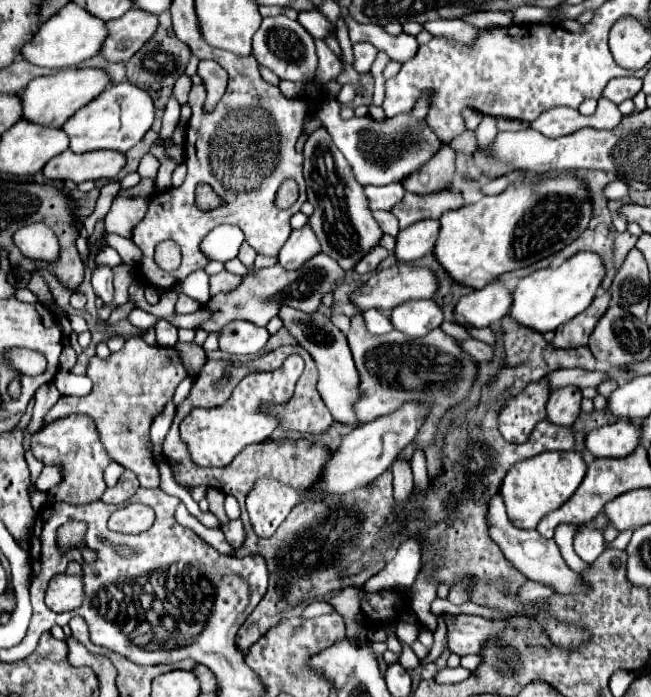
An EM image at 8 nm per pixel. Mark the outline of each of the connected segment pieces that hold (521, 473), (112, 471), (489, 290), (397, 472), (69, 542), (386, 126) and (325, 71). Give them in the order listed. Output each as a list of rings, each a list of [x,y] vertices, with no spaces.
[[[552,451],[540,453],[532,459],[516,463],[500,487],[508,519],[520,529],[536,529],[536,525],[552,511],[562,507],[562,503],[578,489],[586,475],[586,465],[578,451]]]
[[[110,463],[108,465],[108,469],[106,469],[106,485],[108,487],[112,487],[112,485],[116,485],[116,481],[118,481],[118,477],[124,473],[124,467],[120,467],[118,463]]]
[[[500,281],[460,297],[454,307],[454,323],[464,327],[488,327],[500,321],[512,305],[512,295]]]
[[[394,461],[390,467],[392,475],[394,475],[394,497],[398,503],[406,503],[410,499],[412,487],[414,487],[414,479],[412,479],[412,469],[410,463],[402,463],[402,461]]]
[[[70,519],[68,523],[64,523],[58,529],[58,547],[62,551],[70,551],[70,549],[78,549],[84,557],[84,561],[92,563],[96,561],[96,551],[88,549],[84,543],[84,535],[86,535],[86,523],[78,521],[78,519]]]
[[[322,101],[316,109],[316,117],[326,125],[336,147],[354,165],[354,175],[362,185],[388,185],[392,181],[400,181],[418,171],[442,147],[440,139],[424,121],[424,109],[418,105],[410,113],[402,113],[386,121],[376,121],[372,117],[352,117],[344,121],[340,119],[338,101]]]
[[[316,41],[316,51],[318,51],[318,69],[316,69],[316,81],[318,83],[328,83],[338,77],[342,71],[340,61],[334,57],[334,53],[326,47],[324,41]]]

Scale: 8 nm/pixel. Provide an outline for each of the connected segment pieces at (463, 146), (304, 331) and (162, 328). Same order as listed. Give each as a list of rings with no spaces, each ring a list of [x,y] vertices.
[[[466,131],[462,135],[458,135],[454,141],[448,143],[454,153],[464,153],[464,155],[472,155],[472,151],[476,149],[476,137],[474,137],[474,131]]]
[[[280,307],[280,319],[284,321],[284,327],[298,339],[298,343],[312,355],[312,359],[318,365],[318,393],[322,395],[328,411],[332,413],[334,421],[350,427],[358,427],[360,421],[354,415],[356,399],[360,397],[360,373],[354,367],[354,359],[350,353],[350,347],[346,343],[346,337],[336,331],[332,321],[322,313],[302,313],[292,307]]]
[[[160,319],[155,327],[157,344],[162,347],[174,347],[178,341],[178,329]]]

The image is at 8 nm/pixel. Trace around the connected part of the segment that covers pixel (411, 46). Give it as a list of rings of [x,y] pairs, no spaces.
[[[344,13],[344,23],[348,27],[348,35],[350,35],[352,43],[370,41],[378,49],[386,51],[390,55],[390,59],[394,59],[398,63],[406,63],[418,51],[418,41],[412,35],[406,35],[406,33],[390,35],[378,25],[362,25],[362,23],[354,21],[348,13]]]

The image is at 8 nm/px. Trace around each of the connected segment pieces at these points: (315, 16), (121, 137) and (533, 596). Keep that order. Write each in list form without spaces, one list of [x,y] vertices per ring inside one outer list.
[[[302,11],[298,15],[298,23],[316,39],[326,37],[326,33],[330,29],[330,23],[326,21],[326,17],[320,11]]]
[[[124,81],[104,89],[92,103],[76,111],[76,115],[72,115],[72,119],[68,119],[68,123],[64,123],[62,129],[68,133],[70,151],[74,153],[88,153],[98,149],[112,149],[126,153],[144,137],[152,121],[154,121],[154,103],[150,95]]]
[[[526,581],[520,591],[518,591],[518,599],[524,603],[524,601],[536,601],[536,599],[542,599],[542,597],[550,597],[552,595],[552,589],[542,585],[542,583],[534,583],[534,581]]]

